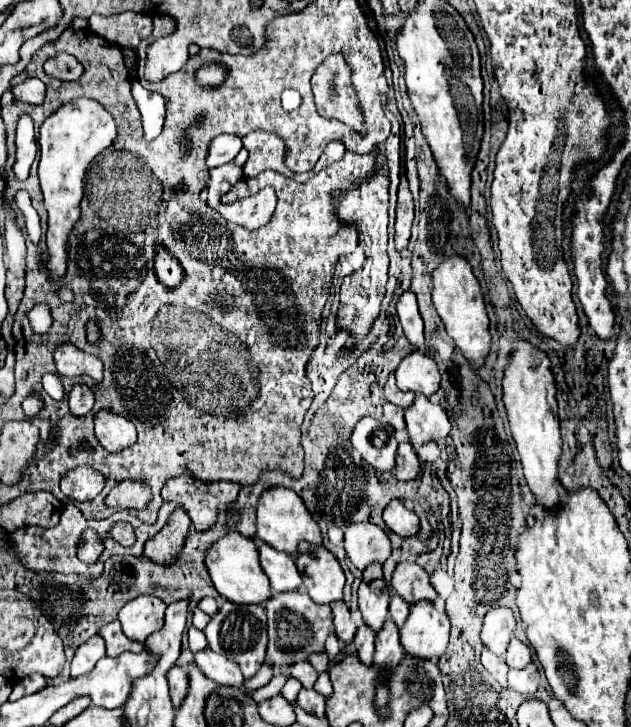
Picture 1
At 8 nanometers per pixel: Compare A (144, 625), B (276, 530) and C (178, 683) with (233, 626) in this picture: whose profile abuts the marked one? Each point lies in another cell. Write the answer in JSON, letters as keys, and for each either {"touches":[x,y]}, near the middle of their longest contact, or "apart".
{"A":"apart","B":"apart","C":"apart"}

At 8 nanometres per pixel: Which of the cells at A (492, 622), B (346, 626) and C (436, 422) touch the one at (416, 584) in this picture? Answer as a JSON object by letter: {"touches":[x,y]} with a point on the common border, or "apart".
{"A":"apart","B":"apart","C":"apart"}

